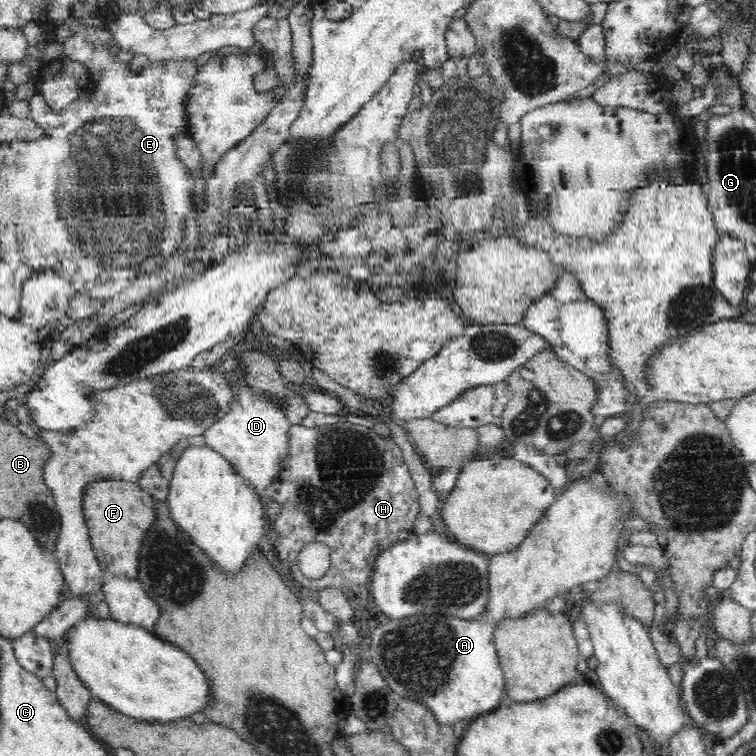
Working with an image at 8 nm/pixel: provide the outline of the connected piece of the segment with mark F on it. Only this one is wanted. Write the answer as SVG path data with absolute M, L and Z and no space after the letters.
M96 480L84 489L83 508L91 546L105 574L136 579L142 538L156 516L152 496L138 482Z

